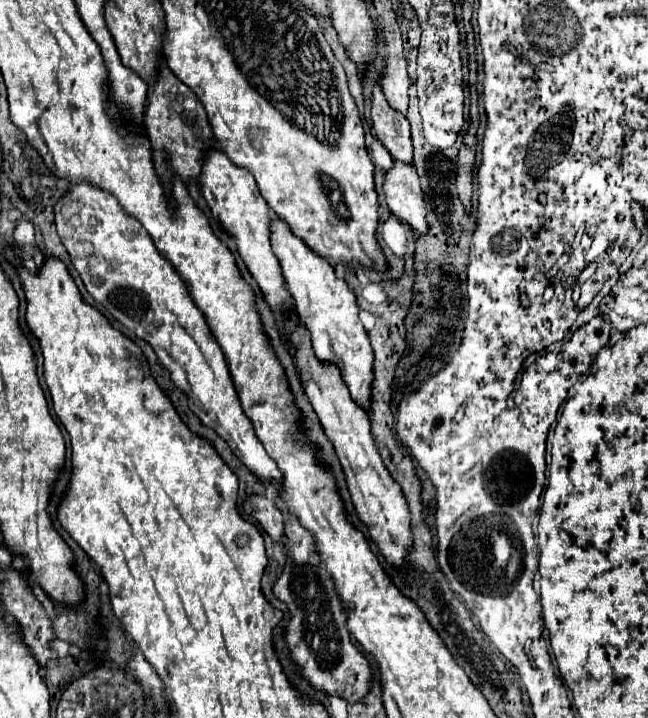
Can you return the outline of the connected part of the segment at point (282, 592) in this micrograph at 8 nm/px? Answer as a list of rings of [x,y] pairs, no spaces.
[[[286,515],[286,539],[292,547],[292,559],[284,565],[284,573],[274,585],[274,595],[282,599],[292,613],[286,633],[292,659],[302,665],[304,677],[316,689],[322,689],[328,695],[338,695],[346,701],[360,701],[368,693],[370,663],[352,645],[350,633],[344,627],[346,605],[336,597],[332,577],[328,577],[318,563],[314,537],[298,525],[294,515]]]

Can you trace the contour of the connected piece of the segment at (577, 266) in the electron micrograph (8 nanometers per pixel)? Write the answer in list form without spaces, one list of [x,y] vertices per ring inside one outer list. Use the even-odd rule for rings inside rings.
[[[583,235],[582,239],[580,241],[580,247],[577,248],[571,248],[571,255],[569,257],[569,262],[564,265],[562,268],[564,272],[564,277],[574,275],[575,277],[578,277],[582,269],[585,265],[585,255],[587,251],[589,250],[592,243],[592,238],[590,238],[589,235]]]

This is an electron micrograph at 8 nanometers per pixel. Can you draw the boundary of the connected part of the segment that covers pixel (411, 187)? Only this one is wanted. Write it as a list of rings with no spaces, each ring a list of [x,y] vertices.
[[[394,159],[394,165],[384,177],[384,195],[390,211],[406,221],[418,235],[428,231],[426,211],[418,173],[412,163],[402,163]]]

